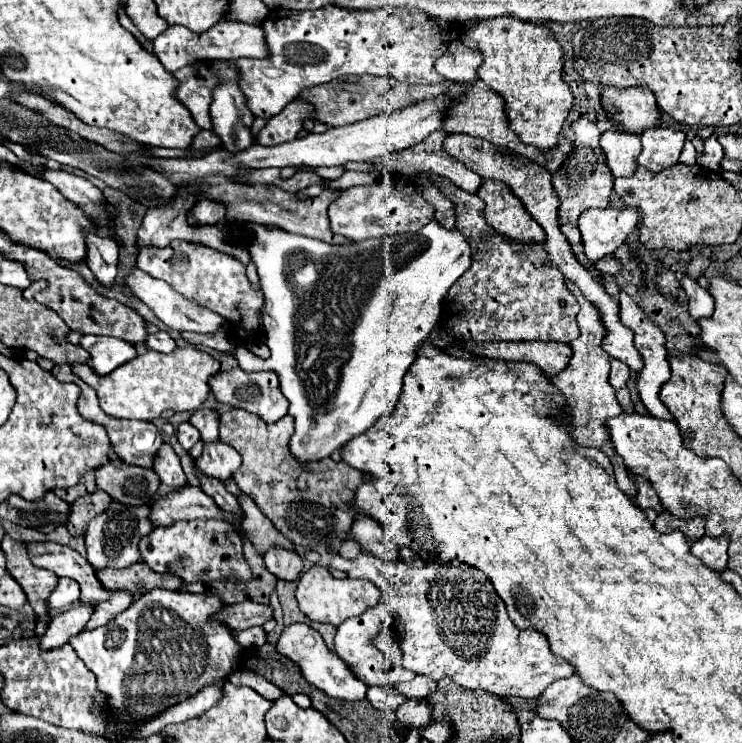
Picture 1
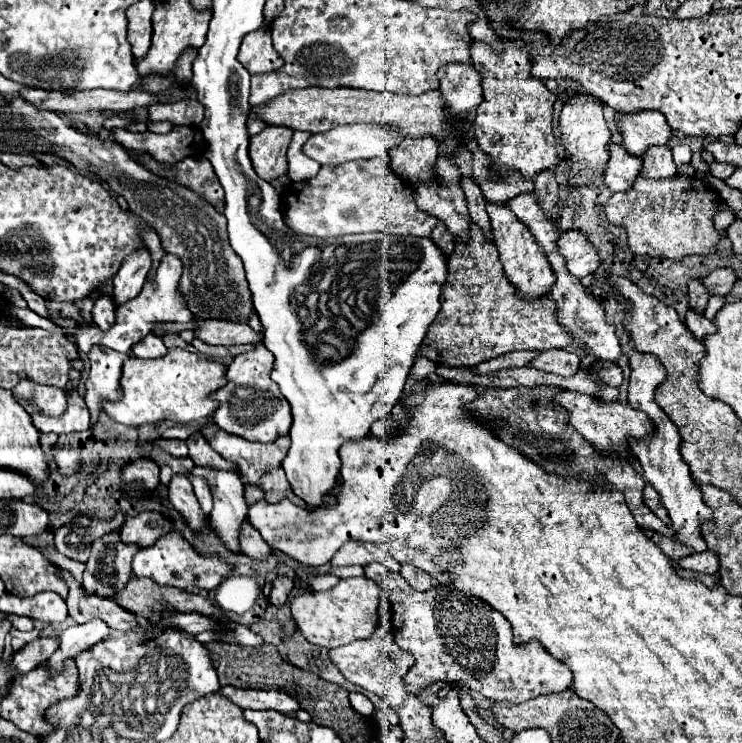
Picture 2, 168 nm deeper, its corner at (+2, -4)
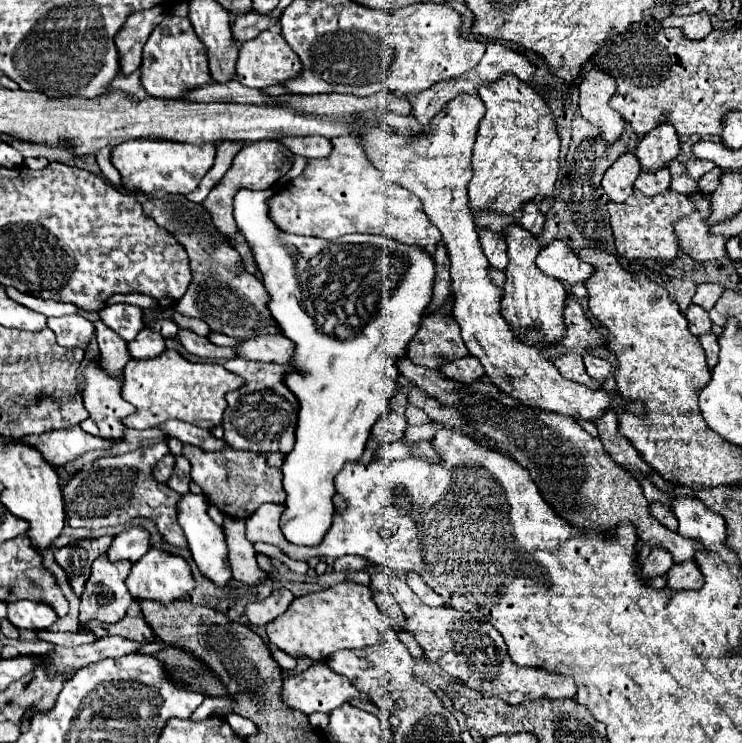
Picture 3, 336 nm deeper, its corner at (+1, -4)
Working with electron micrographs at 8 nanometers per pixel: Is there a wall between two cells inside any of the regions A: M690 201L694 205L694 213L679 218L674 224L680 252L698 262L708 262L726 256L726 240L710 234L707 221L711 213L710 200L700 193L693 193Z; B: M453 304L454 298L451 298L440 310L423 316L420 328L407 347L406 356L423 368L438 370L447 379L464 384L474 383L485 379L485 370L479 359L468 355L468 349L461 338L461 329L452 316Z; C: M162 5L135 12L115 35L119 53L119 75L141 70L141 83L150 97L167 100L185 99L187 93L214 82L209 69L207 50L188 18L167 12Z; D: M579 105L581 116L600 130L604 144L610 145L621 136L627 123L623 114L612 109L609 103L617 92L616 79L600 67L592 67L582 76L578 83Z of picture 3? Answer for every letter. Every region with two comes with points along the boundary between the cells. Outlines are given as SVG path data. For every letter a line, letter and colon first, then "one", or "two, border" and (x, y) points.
A: one
B: two, border (467, 355), (448, 361), (437, 369)
C: two, border (167, 12), (151, 31), (142, 47), (140, 68)
D: one

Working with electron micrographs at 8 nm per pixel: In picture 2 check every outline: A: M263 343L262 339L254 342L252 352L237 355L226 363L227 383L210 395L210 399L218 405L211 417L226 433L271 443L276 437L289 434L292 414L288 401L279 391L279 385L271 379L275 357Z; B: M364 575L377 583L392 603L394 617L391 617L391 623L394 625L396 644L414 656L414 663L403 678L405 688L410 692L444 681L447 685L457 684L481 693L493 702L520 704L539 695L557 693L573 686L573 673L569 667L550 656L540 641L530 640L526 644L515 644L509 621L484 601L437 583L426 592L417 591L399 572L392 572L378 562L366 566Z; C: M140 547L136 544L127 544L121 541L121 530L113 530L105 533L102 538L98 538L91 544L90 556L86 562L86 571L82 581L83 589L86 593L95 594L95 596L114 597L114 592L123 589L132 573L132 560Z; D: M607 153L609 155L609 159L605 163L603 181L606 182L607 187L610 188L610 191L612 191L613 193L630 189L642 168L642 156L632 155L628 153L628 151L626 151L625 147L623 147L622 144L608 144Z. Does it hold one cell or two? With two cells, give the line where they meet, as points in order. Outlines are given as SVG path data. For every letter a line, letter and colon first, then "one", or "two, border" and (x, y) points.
A: one
B: one
C: one
D: one

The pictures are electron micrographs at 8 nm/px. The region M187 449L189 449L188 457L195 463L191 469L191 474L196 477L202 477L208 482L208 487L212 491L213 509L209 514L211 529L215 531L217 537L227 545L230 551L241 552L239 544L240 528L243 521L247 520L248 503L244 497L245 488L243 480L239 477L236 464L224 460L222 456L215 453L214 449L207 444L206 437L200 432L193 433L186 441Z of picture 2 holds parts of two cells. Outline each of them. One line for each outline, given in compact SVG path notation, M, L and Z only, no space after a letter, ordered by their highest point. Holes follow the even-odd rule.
M200 432L190 435L186 441L186 445L187 449L189 449L188 457L195 465L238 472L236 464L224 460L222 456L215 453L210 444L207 444L206 437L203 437Z
M195 465L191 469L191 474L202 477L208 482L208 487L212 491L213 509L209 514L211 529L215 531L217 537L227 545L230 551L241 552L239 544L240 528L243 521L247 520L248 503L244 497L245 488L243 480L237 471L211 468L210 466Z

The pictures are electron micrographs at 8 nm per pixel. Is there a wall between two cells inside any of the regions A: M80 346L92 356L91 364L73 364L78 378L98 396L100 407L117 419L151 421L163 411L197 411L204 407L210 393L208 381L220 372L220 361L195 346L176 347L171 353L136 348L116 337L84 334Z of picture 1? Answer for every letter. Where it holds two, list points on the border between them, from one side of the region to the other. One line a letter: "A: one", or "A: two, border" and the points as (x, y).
A: two, border (138, 350), (132, 358), (106, 374), (97, 374), (90, 365)

